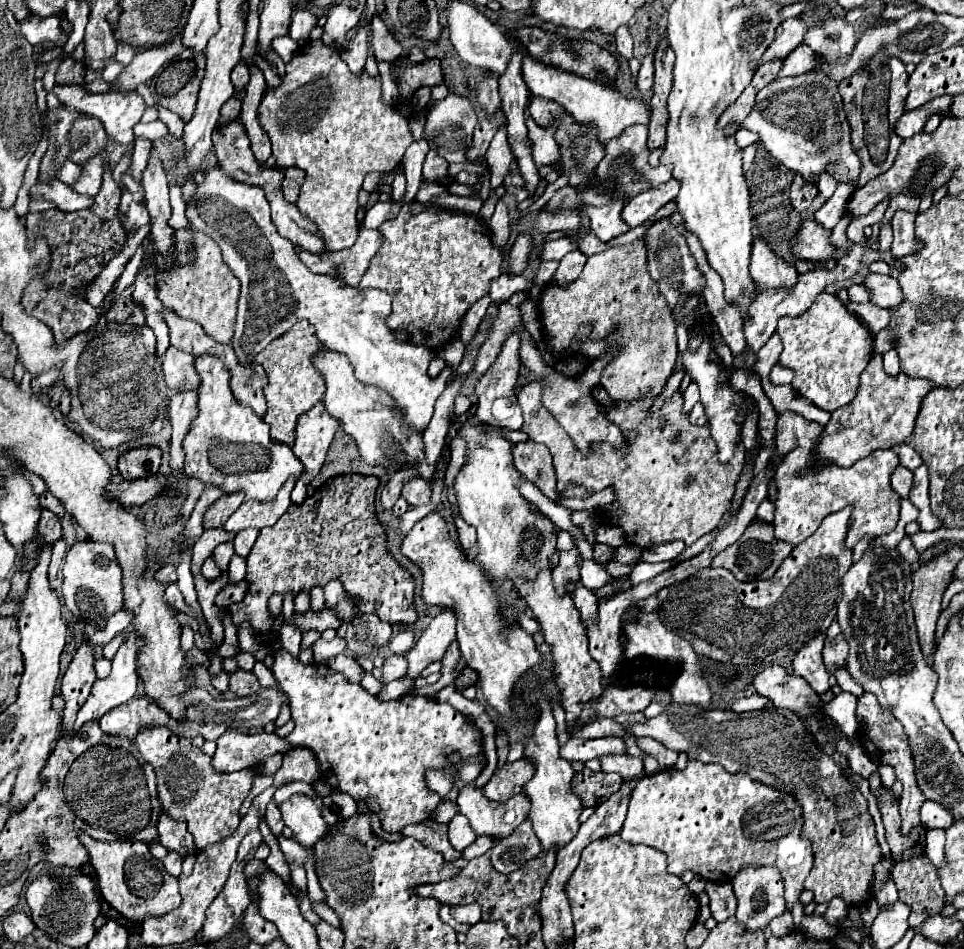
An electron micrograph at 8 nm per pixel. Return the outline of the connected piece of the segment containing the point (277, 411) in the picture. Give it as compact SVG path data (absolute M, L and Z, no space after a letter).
M298 321L290 331L274 339L254 357L254 361L258 361L268 375L268 387L264 389L268 411L264 415L264 421L270 425L270 437L274 437L274 441L292 445L296 419L322 399L322 393L326 389L322 385L322 375L310 365L314 349L320 347L322 343L314 337L314 329L310 329L310 325L304 327L304 321Z

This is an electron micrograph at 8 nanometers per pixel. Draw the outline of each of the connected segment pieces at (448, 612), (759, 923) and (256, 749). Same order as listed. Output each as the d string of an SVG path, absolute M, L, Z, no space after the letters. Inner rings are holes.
M444 607L442 613L438 613L432 623L424 629L414 649L406 653L408 659L408 677L418 677L418 673L428 667L434 661L440 661L450 647L450 643L456 641L456 613L452 607Z
M742 869L742 873L738 873L738 877L734 877L734 881L730 881L734 887L734 895L738 899L738 907L736 907L736 921L740 925L746 927L746 931L764 931L768 927L768 923L774 917L780 917L786 911L786 903L784 903L784 885L782 879L778 877L778 873L774 873L774 869Z
M226 731L222 737L218 737L216 743L218 749L212 757L212 765L224 773L256 767L264 757L274 755L278 751L286 753L292 749L276 733L248 735L238 731Z

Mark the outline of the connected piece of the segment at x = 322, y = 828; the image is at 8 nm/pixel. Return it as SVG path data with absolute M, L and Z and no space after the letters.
M296 793L284 803L280 803L282 821L292 829L296 841L308 849L314 849L316 841L328 833L328 825L322 819L322 813L312 803L310 797Z

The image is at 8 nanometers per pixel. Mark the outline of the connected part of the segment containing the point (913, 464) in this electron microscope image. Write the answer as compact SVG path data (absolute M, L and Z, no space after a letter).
M902 443L902 445L894 447L894 449L896 449L898 457L900 457L900 465L904 465L904 467L908 467L908 469L914 471L922 463L922 459L918 457L918 453L908 443Z

